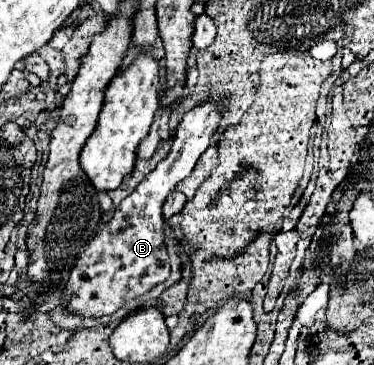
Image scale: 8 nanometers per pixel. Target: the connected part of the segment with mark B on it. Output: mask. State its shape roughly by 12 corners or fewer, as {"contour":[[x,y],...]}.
{"contour":[[221,113],[181,119],[167,157],[77,257],[67,313],[113,315],[169,277],[161,209]]}

